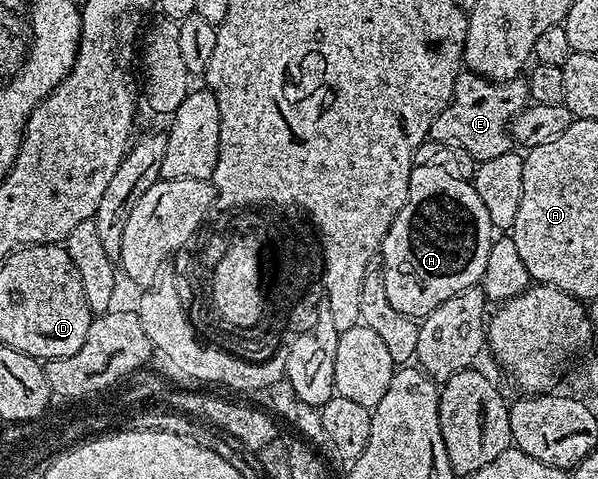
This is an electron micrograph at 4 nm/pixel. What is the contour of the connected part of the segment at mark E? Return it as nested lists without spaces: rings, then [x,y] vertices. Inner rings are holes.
[[[471,79],[472,81],[464,81],[461,80],[459,82],[458,88],[454,94],[454,110],[456,109],[456,114],[452,117],[452,137],[457,146],[461,149],[465,149],[468,154],[476,160],[477,163],[484,163],[484,161],[488,161],[487,163],[496,163],[499,162],[501,159],[507,158],[509,156],[508,148],[513,148],[514,142],[510,136],[510,118],[508,119],[508,105],[506,102],[500,98],[500,93],[495,84],[489,83],[483,79]]]

